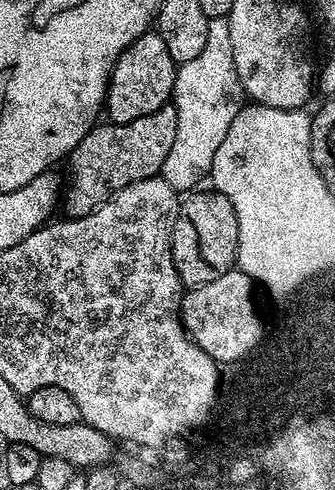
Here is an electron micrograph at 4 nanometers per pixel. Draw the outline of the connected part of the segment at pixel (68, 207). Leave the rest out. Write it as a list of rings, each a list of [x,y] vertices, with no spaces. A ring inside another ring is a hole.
[[[166,105],[154,113],[146,113],[146,117],[138,117],[138,121],[129,123],[104,121],[93,127],[86,133],[86,137],[82,137],[82,141],[78,141],[78,145],[66,160],[68,175],[72,180],[69,183],[67,180],[66,183],[66,194],[62,199],[63,214],[70,219],[89,215],[95,207],[104,204],[115,191],[126,189],[126,185],[134,185],[134,181],[160,175],[162,165],[170,154],[170,148],[174,146],[174,132],[177,129],[178,113],[171,105]]]

